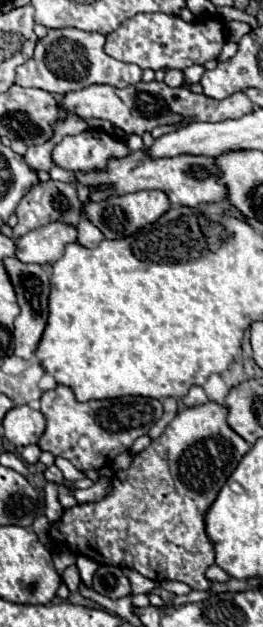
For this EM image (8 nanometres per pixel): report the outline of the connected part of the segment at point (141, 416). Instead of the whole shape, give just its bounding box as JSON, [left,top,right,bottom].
[38,386,162,472]

